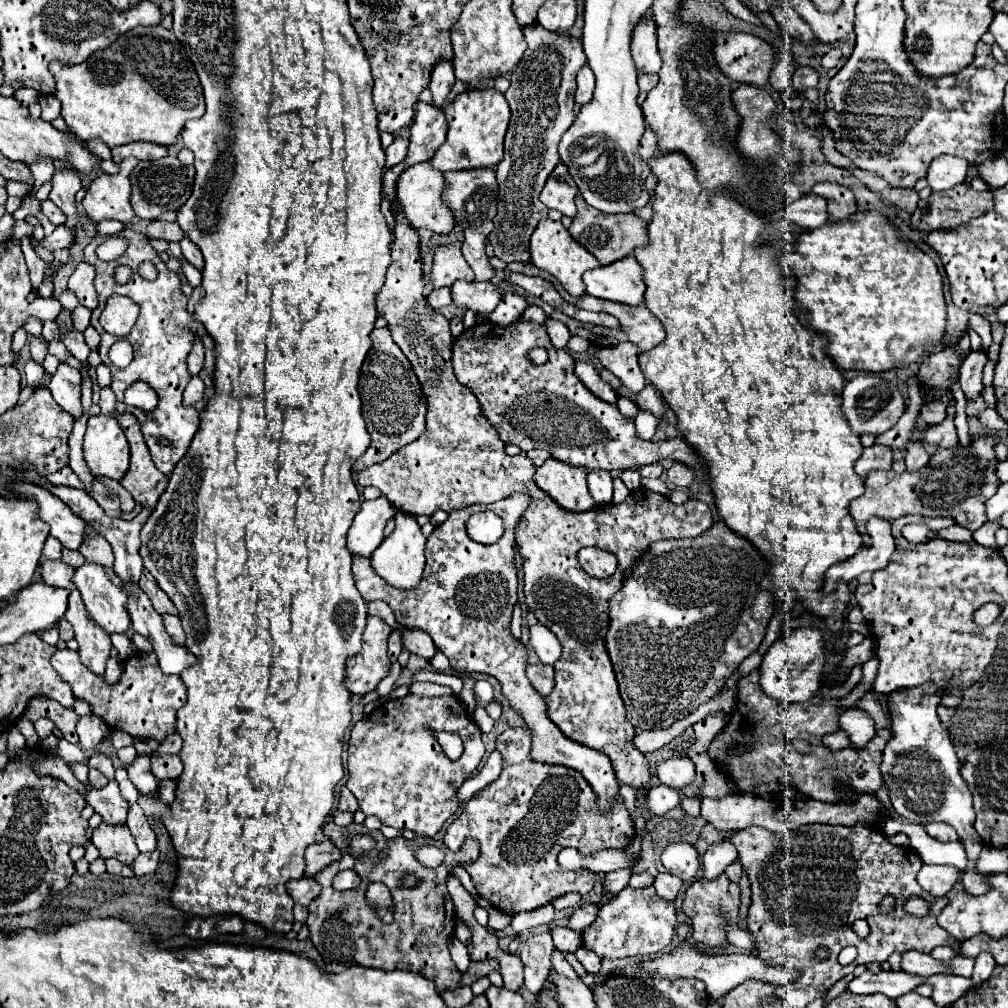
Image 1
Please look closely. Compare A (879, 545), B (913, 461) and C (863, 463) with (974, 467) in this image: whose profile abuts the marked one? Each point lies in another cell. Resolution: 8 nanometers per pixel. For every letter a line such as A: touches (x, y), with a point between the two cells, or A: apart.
A: touches (883, 517)
B: touches (923, 466)
C: touches (878, 469)

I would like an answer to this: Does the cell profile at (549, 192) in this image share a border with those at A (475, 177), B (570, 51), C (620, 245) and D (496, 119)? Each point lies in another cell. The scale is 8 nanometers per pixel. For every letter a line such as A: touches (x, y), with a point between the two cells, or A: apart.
A: apart
B: touches (544, 185)
C: touches (575, 205)
D: apart

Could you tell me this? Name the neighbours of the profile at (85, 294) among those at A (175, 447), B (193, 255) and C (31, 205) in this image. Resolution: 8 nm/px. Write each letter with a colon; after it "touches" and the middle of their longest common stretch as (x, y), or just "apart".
A: touches (93, 283)
B: apart
C: apart

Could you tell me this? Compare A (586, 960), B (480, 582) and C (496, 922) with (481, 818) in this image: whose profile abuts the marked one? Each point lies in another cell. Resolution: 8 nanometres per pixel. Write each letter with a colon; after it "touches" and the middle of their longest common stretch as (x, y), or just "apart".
A: apart
B: touches (568, 767)
C: touches (501, 910)

